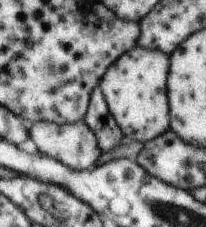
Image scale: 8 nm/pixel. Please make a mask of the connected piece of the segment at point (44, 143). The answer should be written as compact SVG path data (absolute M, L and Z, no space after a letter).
M39 120L32 123L30 138L41 153L58 158L75 171L94 168L103 154L98 135L83 121L57 125Z

